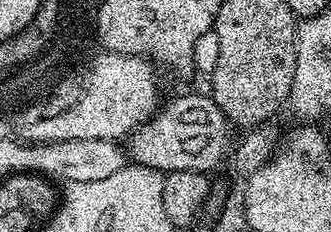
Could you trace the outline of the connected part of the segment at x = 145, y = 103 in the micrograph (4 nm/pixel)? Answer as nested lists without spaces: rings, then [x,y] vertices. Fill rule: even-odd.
[[[106,56],[106,60],[98,60],[98,68],[94,68],[94,76],[90,76],[90,88],[86,88],[86,96],[82,96],[82,104],[78,108],[70,108],[70,112],[62,112],[60,120],[42,120],[26,128],[23,139],[33,144],[50,144],[64,142],[66,139],[106,139],[121,141],[129,137],[144,122],[154,117],[160,107],[158,100],[158,76],[155,65],[145,56]]]

